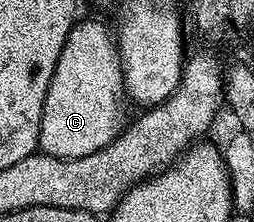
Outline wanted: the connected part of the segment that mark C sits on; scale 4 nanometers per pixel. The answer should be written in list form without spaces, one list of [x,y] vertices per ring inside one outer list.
[[[83,19],[73,23],[66,37],[66,45],[62,45],[62,53],[58,57],[54,77],[48,86],[46,101],[42,105],[38,147],[43,154],[53,155],[59,159],[73,159],[74,157],[86,157],[90,153],[98,153],[106,145],[114,142],[122,130],[120,118],[124,115],[126,92],[118,44],[113,32],[109,28],[107,31],[98,20]]]

